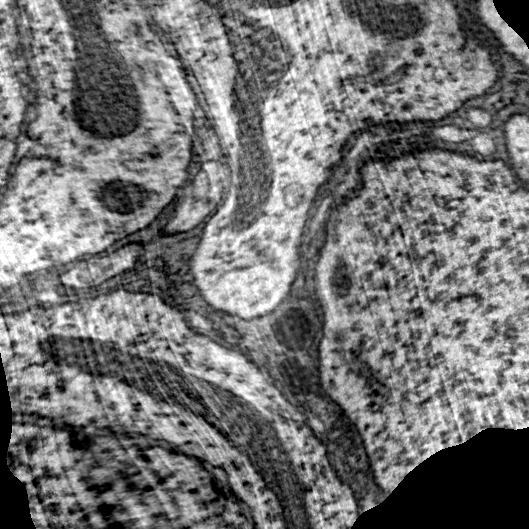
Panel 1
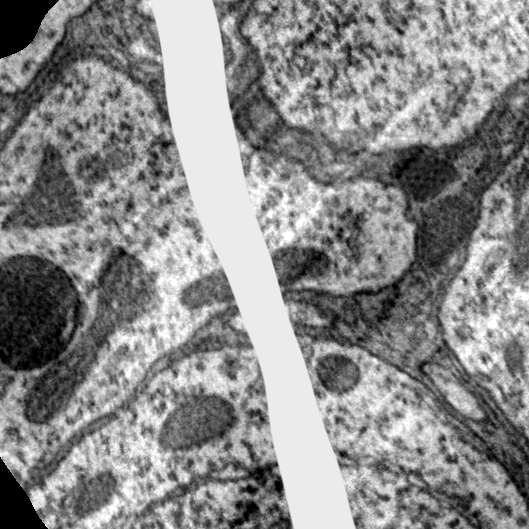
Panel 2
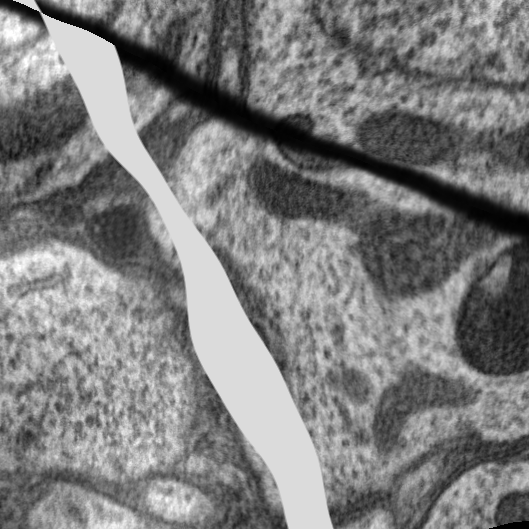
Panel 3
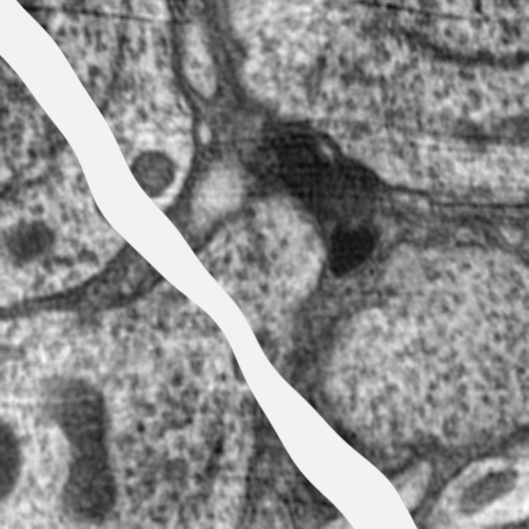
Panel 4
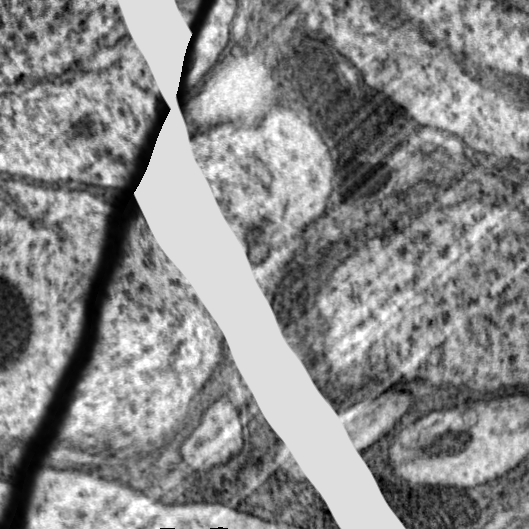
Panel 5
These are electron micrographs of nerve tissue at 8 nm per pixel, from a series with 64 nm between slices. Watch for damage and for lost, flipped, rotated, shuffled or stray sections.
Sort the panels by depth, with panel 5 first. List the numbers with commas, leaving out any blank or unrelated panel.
5, 4, 2, 3, 1

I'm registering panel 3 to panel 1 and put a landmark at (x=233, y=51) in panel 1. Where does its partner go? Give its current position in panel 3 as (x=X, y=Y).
(x=430, y=218)

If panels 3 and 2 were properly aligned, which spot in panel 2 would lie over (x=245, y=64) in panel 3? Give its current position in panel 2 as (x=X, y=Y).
(x=441, y=404)

